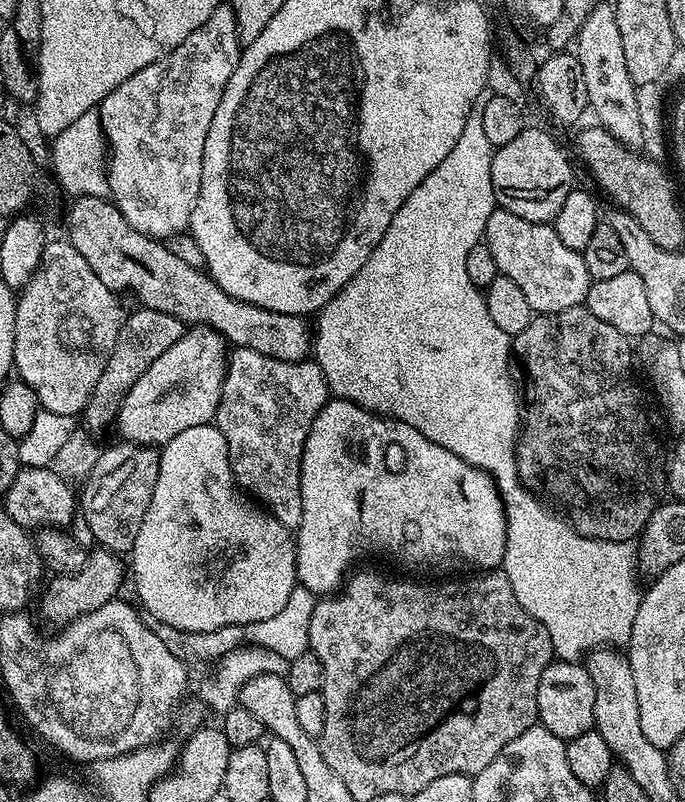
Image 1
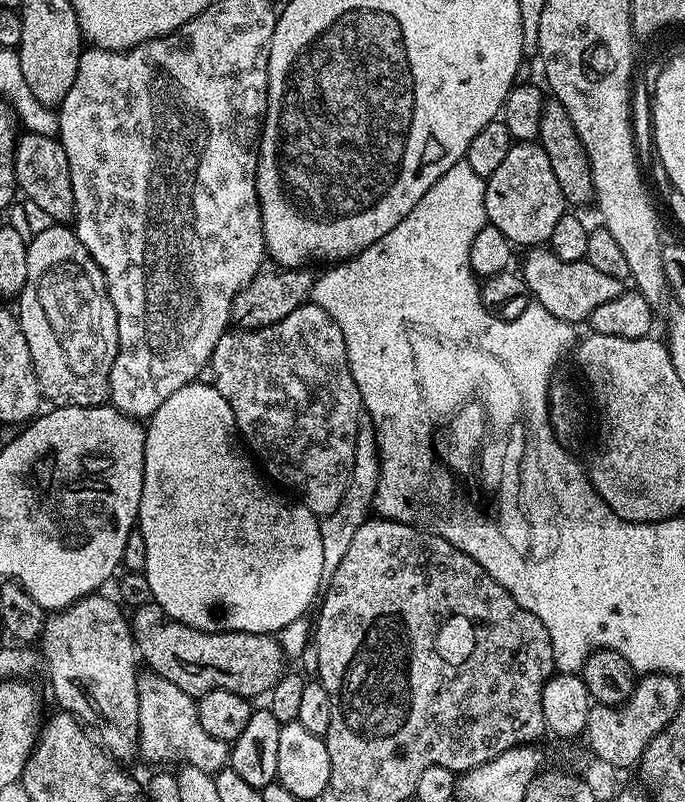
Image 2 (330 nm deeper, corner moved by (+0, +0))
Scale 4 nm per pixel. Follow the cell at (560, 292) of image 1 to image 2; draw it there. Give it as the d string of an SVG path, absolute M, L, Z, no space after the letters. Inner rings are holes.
M544 246L533 247L529 252L532 253L524 260L522 275L528 284L531 299L550 310L555 318L564 319L567 323L583 325L588 316L598 310L598 306L610 302L610 298L618 298L618 294L626 291L625 281L610 278L610 274L601 274L585 259L562 262L562 258Z

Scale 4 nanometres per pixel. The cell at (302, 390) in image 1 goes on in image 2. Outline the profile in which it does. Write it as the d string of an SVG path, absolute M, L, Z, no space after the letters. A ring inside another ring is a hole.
M305 302L302 306L298 306L298 310L294 310L294 314L286 314L286 318L282 318L282 322L274 322L265 328L229 330L224 333L218 346L214 346L214 354L210 361L211 372L214 387L220 391L222 398L226 398L226 402L230 402L230 410L234 410L237 433L242 437L247 451L258 461L259 467L265 473L268 471L267 475L277 485L285 484L285 486L280 486L287 489L289 493L297 492L300 495L297 496L299 503L306 505L317 518L330 515L341 502L342 496L346 493L347 483L350 482L351 466L354 463L355 435L358 434L358 418L362 413L360 391L354 382L354 374L350 374L346 342L338 322L334 322L334 318L330 318L330 314L326 314L326 310L322 310L314 303Z

